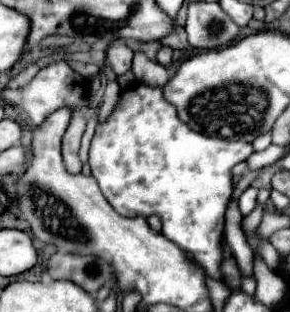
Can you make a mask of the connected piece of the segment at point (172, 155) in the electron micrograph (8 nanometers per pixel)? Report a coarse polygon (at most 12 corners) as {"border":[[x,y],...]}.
{"border":[[162,88],[96,126],[92,176],[122,216],[222,284],[224,212],[250,142],[190,130]]}

